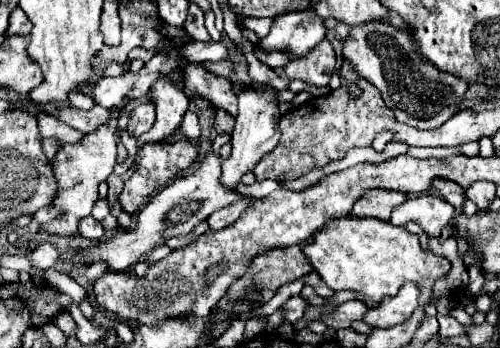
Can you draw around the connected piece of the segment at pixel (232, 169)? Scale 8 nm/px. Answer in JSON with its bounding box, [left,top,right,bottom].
[220,84,280,190]

